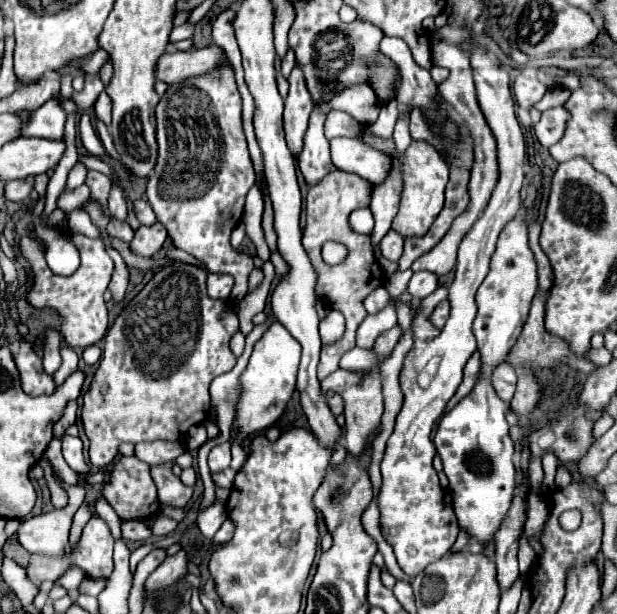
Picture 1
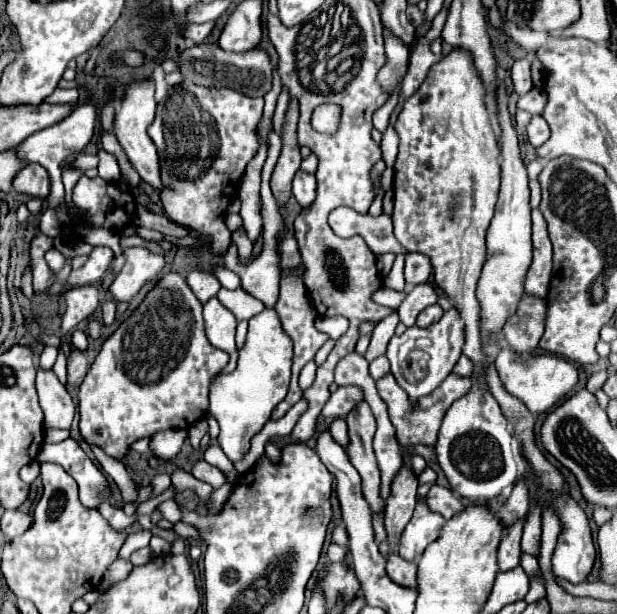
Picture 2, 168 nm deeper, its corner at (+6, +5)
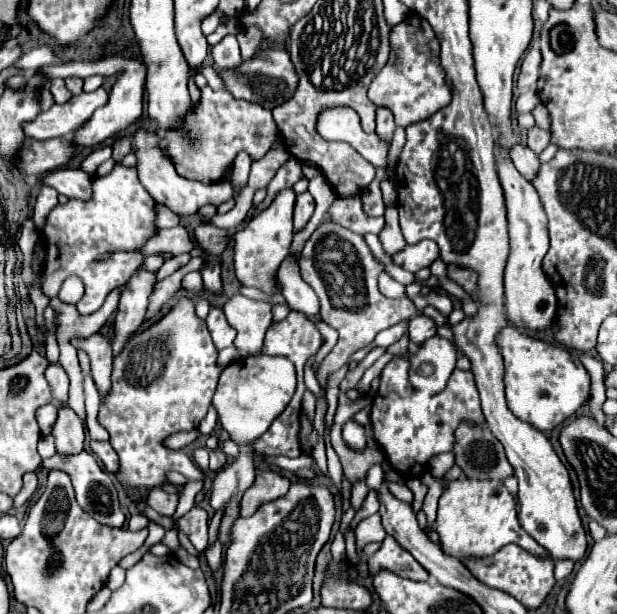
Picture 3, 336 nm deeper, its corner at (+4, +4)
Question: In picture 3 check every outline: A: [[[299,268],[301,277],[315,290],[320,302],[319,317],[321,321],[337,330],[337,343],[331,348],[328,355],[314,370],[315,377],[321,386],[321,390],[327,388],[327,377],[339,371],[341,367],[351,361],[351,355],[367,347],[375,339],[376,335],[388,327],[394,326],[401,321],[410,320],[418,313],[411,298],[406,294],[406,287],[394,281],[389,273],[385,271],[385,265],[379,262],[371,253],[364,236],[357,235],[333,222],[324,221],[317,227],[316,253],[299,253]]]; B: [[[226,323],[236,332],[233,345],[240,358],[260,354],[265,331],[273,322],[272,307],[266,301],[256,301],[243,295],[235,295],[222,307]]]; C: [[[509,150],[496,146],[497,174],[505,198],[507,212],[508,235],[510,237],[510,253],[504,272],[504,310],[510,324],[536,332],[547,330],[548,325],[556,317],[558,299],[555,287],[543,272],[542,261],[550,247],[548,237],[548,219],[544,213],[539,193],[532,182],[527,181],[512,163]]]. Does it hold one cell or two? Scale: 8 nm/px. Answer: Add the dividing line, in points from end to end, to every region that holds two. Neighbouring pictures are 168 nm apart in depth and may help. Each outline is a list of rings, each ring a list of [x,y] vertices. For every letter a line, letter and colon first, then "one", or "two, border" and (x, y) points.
A: two, border (384, 269), (377, 277), (377, 288), (389, 298), (394, 296), (407, 298)
B: one
C: one

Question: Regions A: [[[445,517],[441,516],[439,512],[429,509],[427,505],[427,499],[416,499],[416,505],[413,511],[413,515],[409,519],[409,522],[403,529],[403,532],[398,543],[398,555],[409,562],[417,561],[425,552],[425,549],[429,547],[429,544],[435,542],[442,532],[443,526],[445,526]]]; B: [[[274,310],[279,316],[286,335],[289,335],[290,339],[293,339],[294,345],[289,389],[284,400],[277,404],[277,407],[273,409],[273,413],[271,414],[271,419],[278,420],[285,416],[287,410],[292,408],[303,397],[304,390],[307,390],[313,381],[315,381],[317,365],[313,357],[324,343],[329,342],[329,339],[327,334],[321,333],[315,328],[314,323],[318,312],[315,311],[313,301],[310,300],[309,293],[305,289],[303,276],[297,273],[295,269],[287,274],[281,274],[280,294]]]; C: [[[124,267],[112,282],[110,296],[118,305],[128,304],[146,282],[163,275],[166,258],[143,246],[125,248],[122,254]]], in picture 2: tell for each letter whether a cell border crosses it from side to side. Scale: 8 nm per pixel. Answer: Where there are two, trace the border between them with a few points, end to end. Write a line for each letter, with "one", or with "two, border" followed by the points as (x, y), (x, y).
A: one
B: two, border (312, 359), (298, 372), (296, 381), (302, 392)
C: one

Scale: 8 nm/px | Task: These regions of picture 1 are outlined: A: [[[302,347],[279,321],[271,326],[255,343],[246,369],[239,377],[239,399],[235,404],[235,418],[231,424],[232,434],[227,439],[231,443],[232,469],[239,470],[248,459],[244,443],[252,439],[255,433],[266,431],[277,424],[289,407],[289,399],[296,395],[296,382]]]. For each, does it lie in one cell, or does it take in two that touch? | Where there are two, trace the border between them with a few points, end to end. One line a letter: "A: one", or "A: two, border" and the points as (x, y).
A: one

